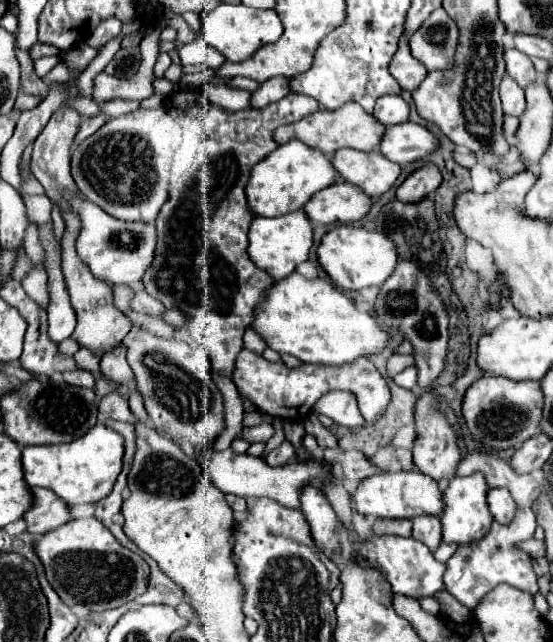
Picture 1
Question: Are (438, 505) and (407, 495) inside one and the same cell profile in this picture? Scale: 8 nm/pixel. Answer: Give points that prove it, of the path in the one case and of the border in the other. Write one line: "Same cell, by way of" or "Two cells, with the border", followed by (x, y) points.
Same cell, by way of (422, 499)

